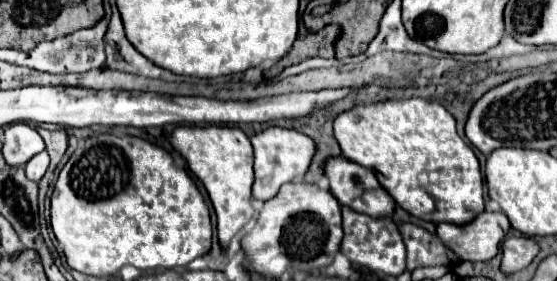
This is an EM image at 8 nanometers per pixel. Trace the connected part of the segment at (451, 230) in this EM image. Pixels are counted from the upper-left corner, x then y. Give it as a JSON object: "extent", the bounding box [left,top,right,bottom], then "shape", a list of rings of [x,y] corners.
{"extent":[437,211,509,261],"shape":[[[483,211],[465,225],[439,223],[437,235],[441,241],[457,251],[465,261],[489,261],[497,255],[499,243],[509,231],[509,219],[503,213]]]}

